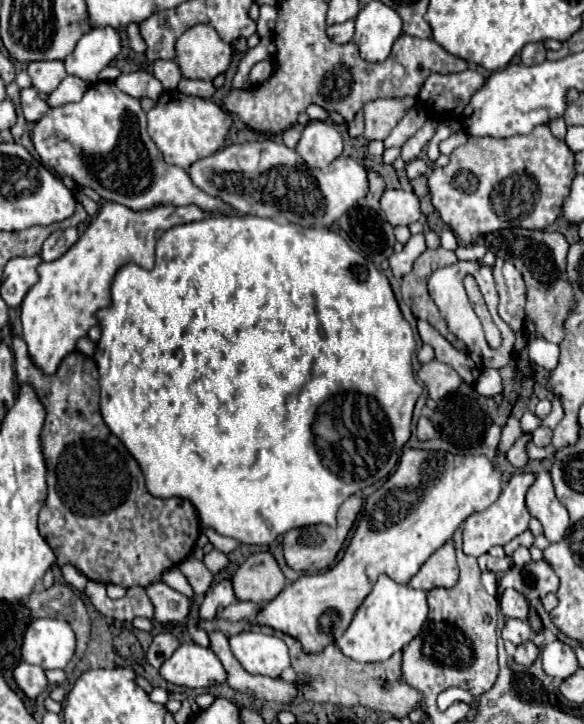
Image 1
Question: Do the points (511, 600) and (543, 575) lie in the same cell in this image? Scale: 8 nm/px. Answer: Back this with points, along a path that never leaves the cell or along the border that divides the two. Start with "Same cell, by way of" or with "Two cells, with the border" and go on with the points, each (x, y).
Two cells, with the border (514, 589), (518, 591), (518, 593), (524, 595), (524, 597), (529, 602)

